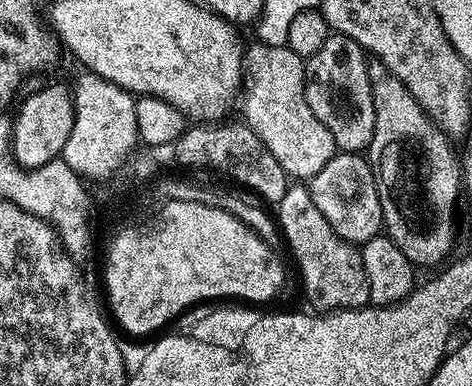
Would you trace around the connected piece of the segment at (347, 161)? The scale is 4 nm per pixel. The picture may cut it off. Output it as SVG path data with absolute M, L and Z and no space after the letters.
M336 152L329 164L325 164L325 168L321 168L321 172L317 172L317 176L309 182L313 202L317 208L321 208L321 216L329 220L337 236L352 244L362 244L371 238L378 238L384 229L375 171L372 163L363 157L359 152Z

